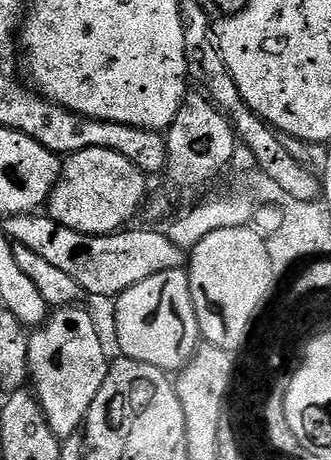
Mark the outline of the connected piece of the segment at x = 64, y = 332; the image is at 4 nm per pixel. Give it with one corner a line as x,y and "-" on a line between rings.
80,306
61,307
30,337
28,370
34,393
43,408
44,418
56,438
75,437
87,417
110,365
93,318

